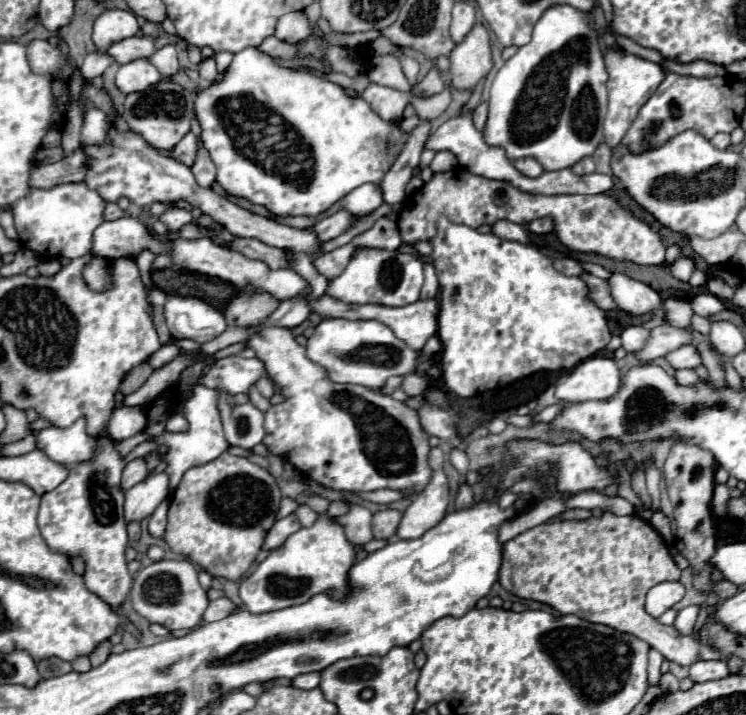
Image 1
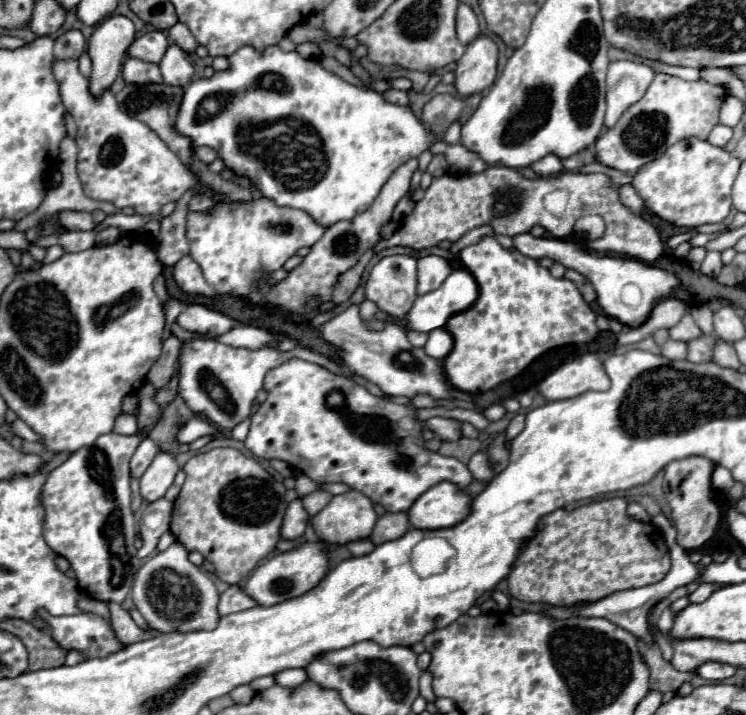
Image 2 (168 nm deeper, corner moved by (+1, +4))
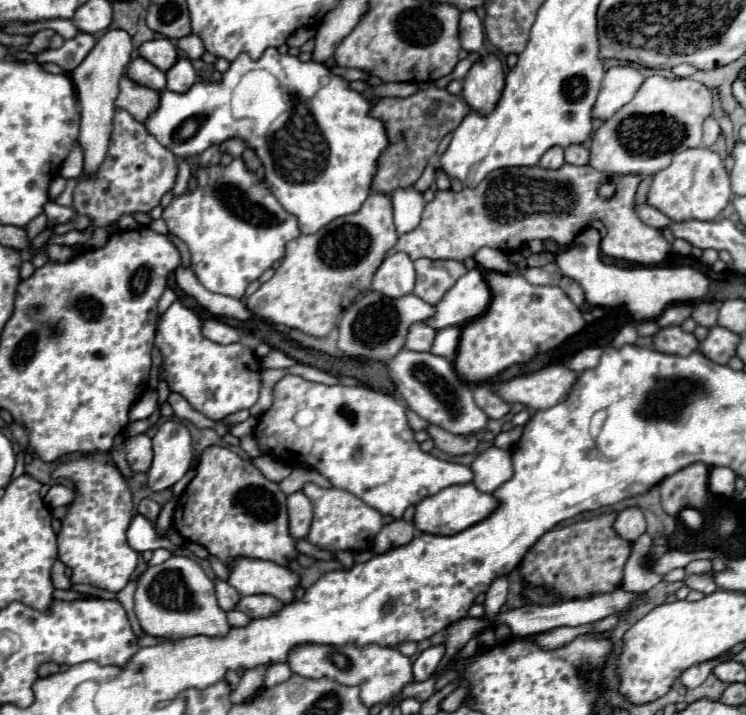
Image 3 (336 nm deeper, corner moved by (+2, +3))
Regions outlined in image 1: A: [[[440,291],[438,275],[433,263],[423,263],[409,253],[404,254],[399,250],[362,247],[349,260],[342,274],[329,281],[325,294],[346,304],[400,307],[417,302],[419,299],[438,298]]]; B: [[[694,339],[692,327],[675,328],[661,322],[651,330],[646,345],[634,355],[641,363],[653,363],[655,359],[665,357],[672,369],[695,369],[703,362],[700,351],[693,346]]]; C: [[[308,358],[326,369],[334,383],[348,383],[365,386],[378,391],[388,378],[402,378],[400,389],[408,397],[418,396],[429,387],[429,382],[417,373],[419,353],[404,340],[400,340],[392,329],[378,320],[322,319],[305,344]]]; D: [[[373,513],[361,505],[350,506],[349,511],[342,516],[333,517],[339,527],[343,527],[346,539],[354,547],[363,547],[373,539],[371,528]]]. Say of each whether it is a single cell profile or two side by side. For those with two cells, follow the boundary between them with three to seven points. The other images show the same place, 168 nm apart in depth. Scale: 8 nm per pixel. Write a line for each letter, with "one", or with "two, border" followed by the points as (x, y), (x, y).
A: two, border (424, 263), (422, 266), (423, 281), (419, 298)
B: two, border (692, 345), (681, 345), (664, 356)
C: one
D: one

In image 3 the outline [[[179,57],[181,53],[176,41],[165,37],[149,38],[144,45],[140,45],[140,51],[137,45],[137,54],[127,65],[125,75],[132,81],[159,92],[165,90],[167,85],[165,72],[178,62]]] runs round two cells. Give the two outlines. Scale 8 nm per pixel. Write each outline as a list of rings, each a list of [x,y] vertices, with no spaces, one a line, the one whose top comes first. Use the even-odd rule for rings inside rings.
[[[165,37],[149,38],[149,41],[146,41],[144,45],[140,45],[140,51],[138,51],[137,45],[137,55],[148,60],[162,72],[168,72],[181,57],[176,41],[165,39]]]
[[[137,54],[132,57],[131,62],[127,65],[125,75],[130,77],[132,81],[158,92],[165,90],[167,85],[165,72],[160,71],[155,65]]]

